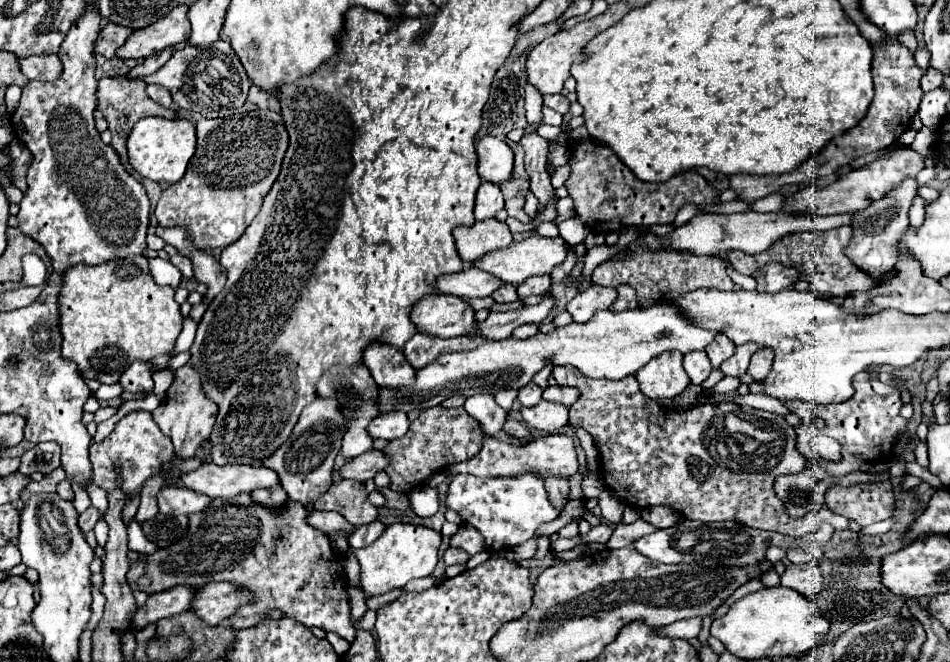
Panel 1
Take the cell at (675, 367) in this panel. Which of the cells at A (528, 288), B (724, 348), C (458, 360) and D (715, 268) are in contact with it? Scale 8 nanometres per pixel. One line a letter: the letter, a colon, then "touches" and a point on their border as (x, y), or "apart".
A: apart
B: apart
C: touches (657, 356)
D: apart

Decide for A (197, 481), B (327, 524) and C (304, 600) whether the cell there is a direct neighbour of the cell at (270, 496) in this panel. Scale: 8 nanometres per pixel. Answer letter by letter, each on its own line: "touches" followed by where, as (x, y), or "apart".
A: touches (265, 487)
B: apart
C: touches (266, 507)

